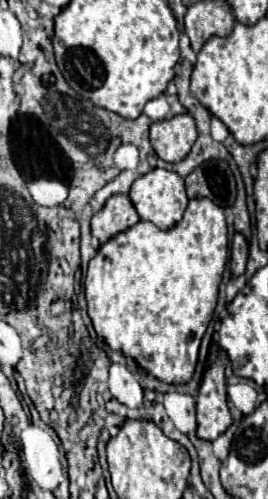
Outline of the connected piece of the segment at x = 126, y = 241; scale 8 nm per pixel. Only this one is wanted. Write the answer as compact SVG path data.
M207 197L191 199L181 223L167 231L157 229L149 221L139 221L131 229L119 233L101 245L97 255L89 261L89 271L85 276L87 310L97 337L103 339L113 351L121 351L125 357L131 357L149 375L163 383L179 385L191 381L197 365L199 343L217 305L217 293L229 256L223 209L213 205Z

